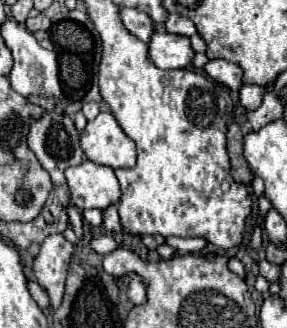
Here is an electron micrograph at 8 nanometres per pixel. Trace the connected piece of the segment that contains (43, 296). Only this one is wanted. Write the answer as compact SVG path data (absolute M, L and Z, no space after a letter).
M29 282L29 292L31 292L33 300L39 304L41 310L51 308L51 306L49 306L49 296L47 296L47 292L45 292L37 282Z

